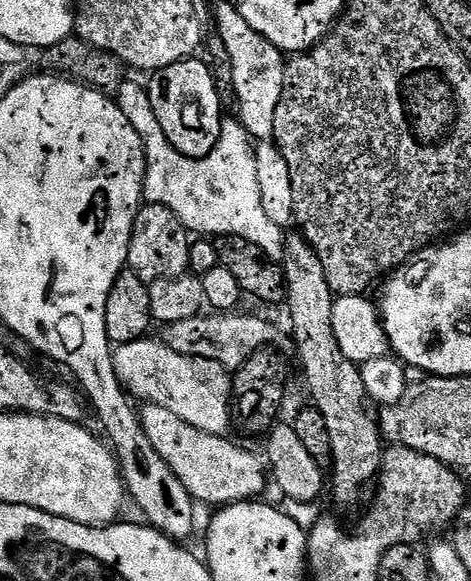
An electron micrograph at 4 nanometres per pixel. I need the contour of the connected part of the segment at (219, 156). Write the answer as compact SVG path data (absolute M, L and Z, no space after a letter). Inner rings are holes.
M131 79L124 80L117 90L117 100L125 119L133 123L133 131L143 144L147 156L147 174L143 180L143 196L150 204L169 207L173 215L192 234L221 236L240 236L249 240L261 249L265 257L279 263L283 260L283 246L285 244L285 229L282 225L275 225L269 215L265 215L265 207L261 203L261 187L257 183L257 163L252 138L247 136L247 130L238 119L227 119L223 123L223 134L213 153L208 157L186 157L181 155L169 143L165 131L161 131L161 123L157 123L157 115L153 111L153 103L149 99L146 88Z

